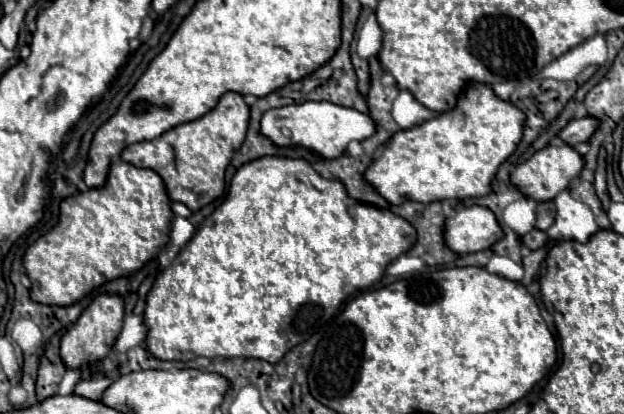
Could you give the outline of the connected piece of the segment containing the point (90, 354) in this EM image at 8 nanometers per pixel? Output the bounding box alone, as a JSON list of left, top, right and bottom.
[61,293,125,369]

